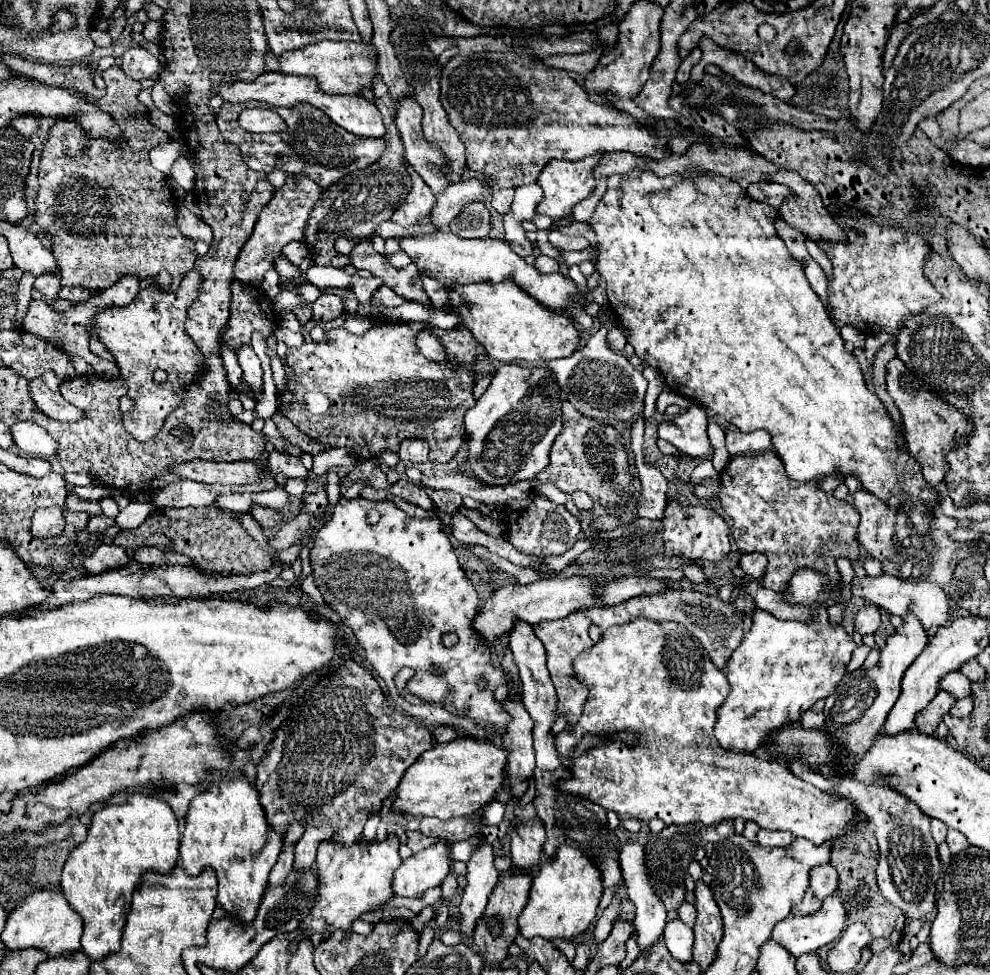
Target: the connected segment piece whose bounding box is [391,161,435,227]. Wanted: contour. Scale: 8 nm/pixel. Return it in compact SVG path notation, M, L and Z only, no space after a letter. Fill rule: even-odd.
M405 161L409 167L409 177L411 177L412 187L403 204L401 204L391 217L391 221L402 227L409 227L419 223L425 218L433 207L433 193L430 188L421 179L413 167Z

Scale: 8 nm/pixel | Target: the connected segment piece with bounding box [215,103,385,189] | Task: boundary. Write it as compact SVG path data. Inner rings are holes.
M223 103L223 107L217 113L217 125L221 135L235 143L241 149L241 155L247 163L249 169L253 171L265 171L271 173L273 169L281 169L285 175L291 177L309 177L313 179L319 187L329 187L337 183L337 179L345 177L351 171L359 171L375 163L383 149L385 143L383 139L365 139L357 137L353 133L347 133L341 129L337 123L333 123L321 109L309 105L309 103L297 103L297 107L271 107L271 111L279 113L281 119L285 121L287 129L281 133L249 133L243 127L239 127L237 119L239 113L247 107L263 107L269 109L265 103Z

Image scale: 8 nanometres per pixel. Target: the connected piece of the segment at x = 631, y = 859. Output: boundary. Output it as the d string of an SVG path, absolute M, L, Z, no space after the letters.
M623 843L621 851L619 851L619 865L621 865L621 875L623 875L623 883L627 887L627 897L633 901L633 905L637 907L637 915L633 919L635 929L639 931L637 943L641 947L641 951L649 949L653 945L653 941L657 941L663 935L665 929L665 919L667 919L667 911L665 905L661 903L661 899L657 899L657 893L653 891L653 885L649 881L647 875L647 867L645 867L645 851L639 843Z

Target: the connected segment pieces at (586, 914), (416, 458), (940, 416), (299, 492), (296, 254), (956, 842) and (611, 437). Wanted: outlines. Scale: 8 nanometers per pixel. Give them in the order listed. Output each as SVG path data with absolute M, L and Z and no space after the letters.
M561 845L555 859L541 865L541 871L533 879L529 903L519 917L519 931L523 937L543 939L573 939L589 929L597 915L597 905L603 895L601 871L593 867L591 859L585 859L581 851Z
M405 439L401 443L401 449L399 449L401 461L411 461L411 463L429 461L427 453L429 453L429 447L427 447L427 443L423 439Z
M897 357L887 363L887 391L901 411L907 449L911 457L921 465L925 481L937 487L949 469L949 465L945 463L945 453L957 447L957 437L963 437L971 431L969 419L951 405L947 405L939 395L931 393Z
M290 478L285 484L285 490L299 500L303 500L305 489L306 480L303 478Z
M291 241L289 245L283 247L283 255L293 263L297 265L301 271L307 271L313 261L311 261L311 255L309 255L309 249L303 241Z
M953 829L947 831L947 845L949 845L949 851L953 855L957 855L957 853L961 853L961 851L965 851L969 847L967 839L959 831L953 831Z
M561 401L561 405L563 405L563 431L557 435L557 439L551 447L551 455L549 455L551 461L537 475L537 481L539 483L553 483L565 493L585 491L597 505L601 505L609 511L615 511L615 509L627 505L627 501L635 493L633 481L637 475L637 469L631 465L631 441L623 439L621 431L617 427L613 427L611 423L601 423L601 421L593 421L593 419L583 417L579 411L573 409L573 405L569 401Z

